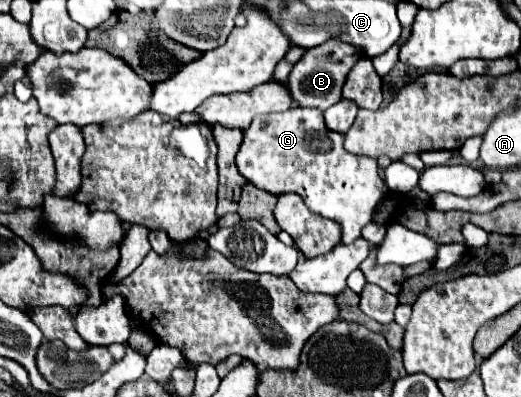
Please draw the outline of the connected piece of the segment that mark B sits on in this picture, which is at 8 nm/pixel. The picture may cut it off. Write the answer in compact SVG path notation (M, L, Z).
M328 39L322 45L316 45L304 53L304 57L292 67L288 77L288 89L292 99L300 107L316 107L320 111L326 111L330 105L338 103L342 99L342 85L346 81L348 71L364 57L364 51L360 47L344 43L340 39Z

